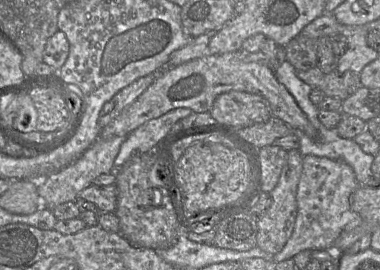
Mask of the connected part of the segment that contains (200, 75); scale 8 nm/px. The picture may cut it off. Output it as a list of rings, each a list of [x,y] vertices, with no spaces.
[[[240,51],[206,56],[175,67],[164,68],[155,75],[152,84],[132,104],[101,129],[99,139],[127,136],[147,121],[177,108],[189,108],[196,113],[210,112],[217,96],[228,91],[261,95],[268,101],[272,116],[282,120],[291,129],[298,129],[311,138],[317,137],[316,129],[286,87],[277,80],[269,64],[244,61]]]

